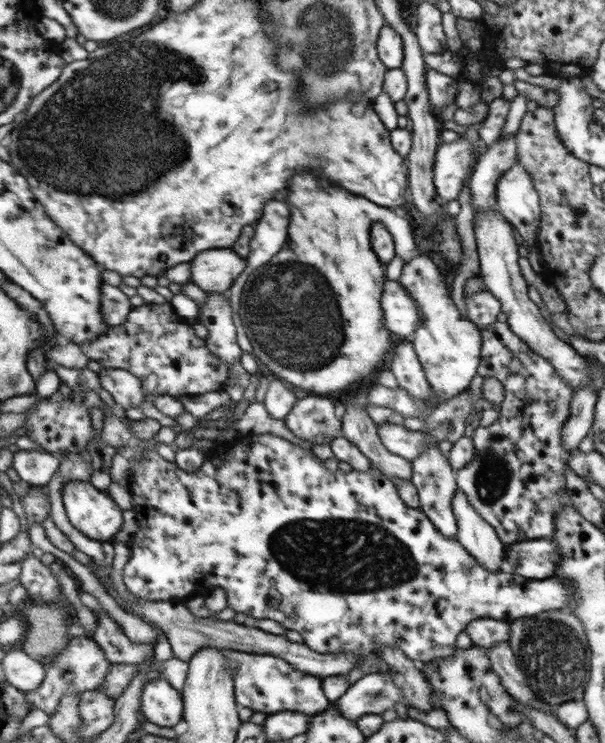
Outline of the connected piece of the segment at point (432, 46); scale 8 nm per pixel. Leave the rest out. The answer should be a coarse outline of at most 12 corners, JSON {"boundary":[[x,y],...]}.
{"boundary":[[419,1],[414,34],[428,54],[449,52],[443,13]]}

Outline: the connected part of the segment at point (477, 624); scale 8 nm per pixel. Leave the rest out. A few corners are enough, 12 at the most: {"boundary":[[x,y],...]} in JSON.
{"boundary":[[479,618],[464,630],[472,644],[486,649],[509,642],[510,622]]}

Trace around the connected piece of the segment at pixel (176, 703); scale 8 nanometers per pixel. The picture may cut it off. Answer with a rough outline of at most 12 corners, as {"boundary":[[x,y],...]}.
{"boundary":[[162,676],[145,688],[143,714],[158,726],[184,720],[182,692]]}

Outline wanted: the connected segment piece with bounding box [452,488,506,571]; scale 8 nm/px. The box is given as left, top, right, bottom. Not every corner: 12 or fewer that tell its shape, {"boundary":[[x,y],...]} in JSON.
{"boundary":[[460,488],[456,538],[488,570],[506,569],[495,527]]}

